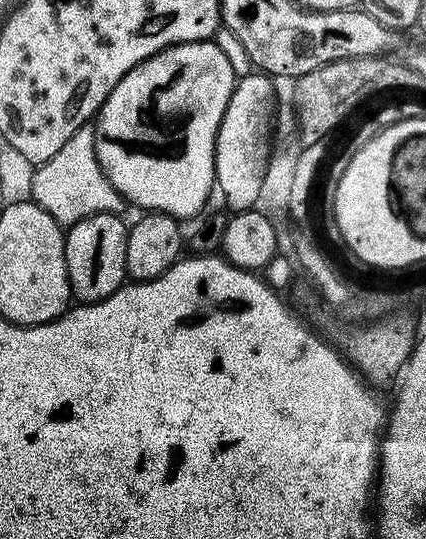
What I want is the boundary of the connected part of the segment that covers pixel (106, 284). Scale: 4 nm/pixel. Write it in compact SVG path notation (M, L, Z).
M100 212L68 225L65 232L65 257L70 293L80 303L98 304L115 294L126 283L127 238L129 229L120 215Z

